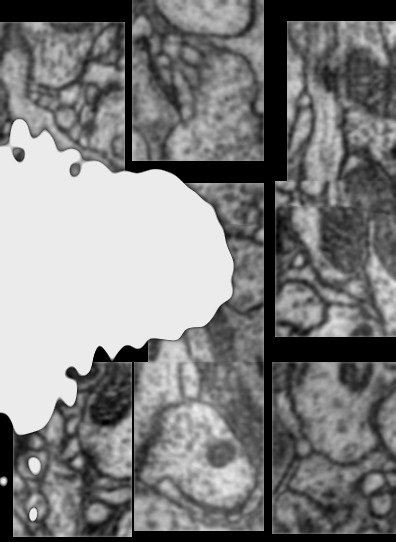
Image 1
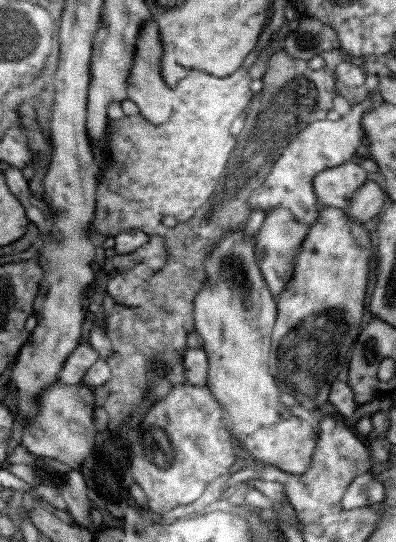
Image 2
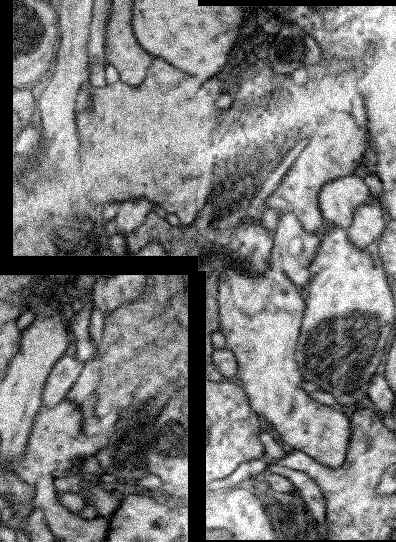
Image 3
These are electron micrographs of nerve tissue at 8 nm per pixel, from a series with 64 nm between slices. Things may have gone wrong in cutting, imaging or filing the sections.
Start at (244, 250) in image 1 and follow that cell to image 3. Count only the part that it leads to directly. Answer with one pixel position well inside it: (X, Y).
(109, 293)

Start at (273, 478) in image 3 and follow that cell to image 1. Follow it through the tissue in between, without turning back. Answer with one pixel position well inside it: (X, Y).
(96, 513)

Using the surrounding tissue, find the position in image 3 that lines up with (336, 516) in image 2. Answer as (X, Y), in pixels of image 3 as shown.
(365, 505)

